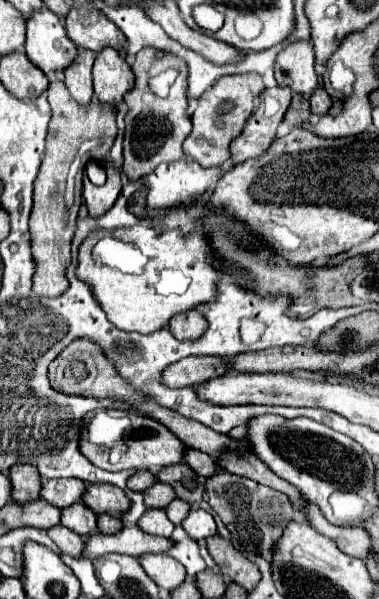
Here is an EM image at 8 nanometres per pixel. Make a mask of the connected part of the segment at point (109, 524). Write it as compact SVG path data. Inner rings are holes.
M99 515L97 527L99 527L99 531L105 533L105 535L115 535L115 533L123 527L123 523L121 523L121 519L111 517L111 515Z

